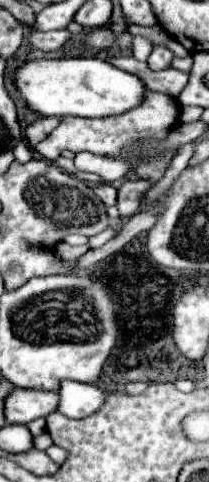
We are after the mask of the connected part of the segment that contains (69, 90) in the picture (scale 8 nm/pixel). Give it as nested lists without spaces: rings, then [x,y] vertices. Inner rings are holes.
[[[60,58],[60,60],[30,60],[20,66],[16,72],[16,88],[20,90],[22,100],[42,116],[82,116],[82,118],[106,118],[124,114],[124,110],[132,110],[140,106],[148,88],[140,78],[130,72],[124,72],[100,58]]]

